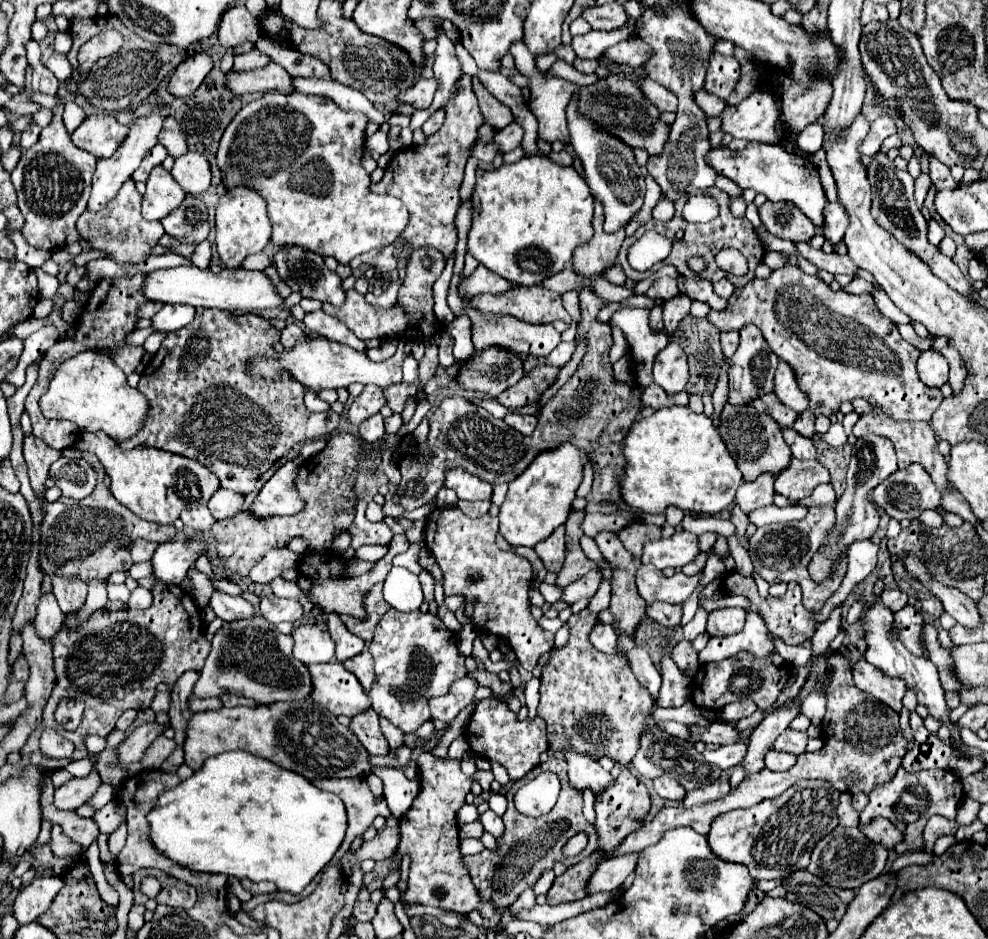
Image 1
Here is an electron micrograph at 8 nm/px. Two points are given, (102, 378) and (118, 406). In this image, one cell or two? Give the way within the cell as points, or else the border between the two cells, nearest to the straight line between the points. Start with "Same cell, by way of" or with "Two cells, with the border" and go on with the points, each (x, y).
Same cell, by way of (105, 392)

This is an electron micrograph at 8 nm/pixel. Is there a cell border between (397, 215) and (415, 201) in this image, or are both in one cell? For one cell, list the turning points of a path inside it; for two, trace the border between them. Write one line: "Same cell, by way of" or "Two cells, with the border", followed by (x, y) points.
Two cells, with the border (376, 249), (385, 248), (400, 237), (400, 234), (406, 229), (409, 212), (405, 204), (396, 196), (376, 194), (370, 190), (370, 187)

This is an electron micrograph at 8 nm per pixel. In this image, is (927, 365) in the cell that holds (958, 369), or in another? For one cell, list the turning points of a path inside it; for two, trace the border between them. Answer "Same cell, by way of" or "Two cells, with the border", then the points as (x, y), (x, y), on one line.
Two cells, with the border (939, 351), (939, 353), (942, 354), (942, 356), (945, 356), (946, 360), (948, 360), (948, 383)

